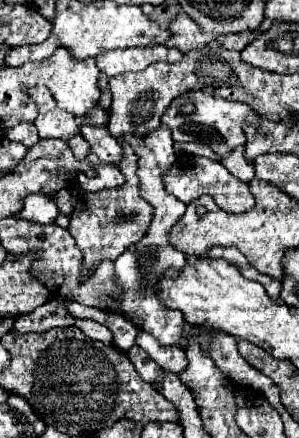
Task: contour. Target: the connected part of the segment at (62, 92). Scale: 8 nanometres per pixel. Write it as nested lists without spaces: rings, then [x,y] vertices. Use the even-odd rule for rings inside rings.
[[[57,48],[55,54],[49,56],[47,60],[29,62],[29,64],[21,66],[21,70],[29,78],[29,82],[47,86],[51,90],[53,98],[57,100],[57,104],[75,116],[85,114],[85,110],[91,110],[93,104],[99,102],[99,96],[101,96],[101,90],[97,86],[99,70],[97,70],[97,64],[93,58],[87,58],[85,62],[77,62],[65,48]]]

